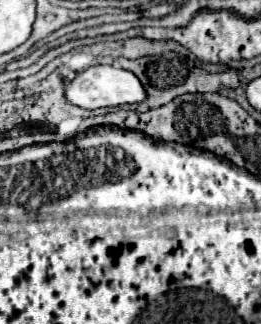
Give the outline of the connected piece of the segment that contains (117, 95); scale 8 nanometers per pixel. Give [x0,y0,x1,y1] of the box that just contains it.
[65,66,145,110]

